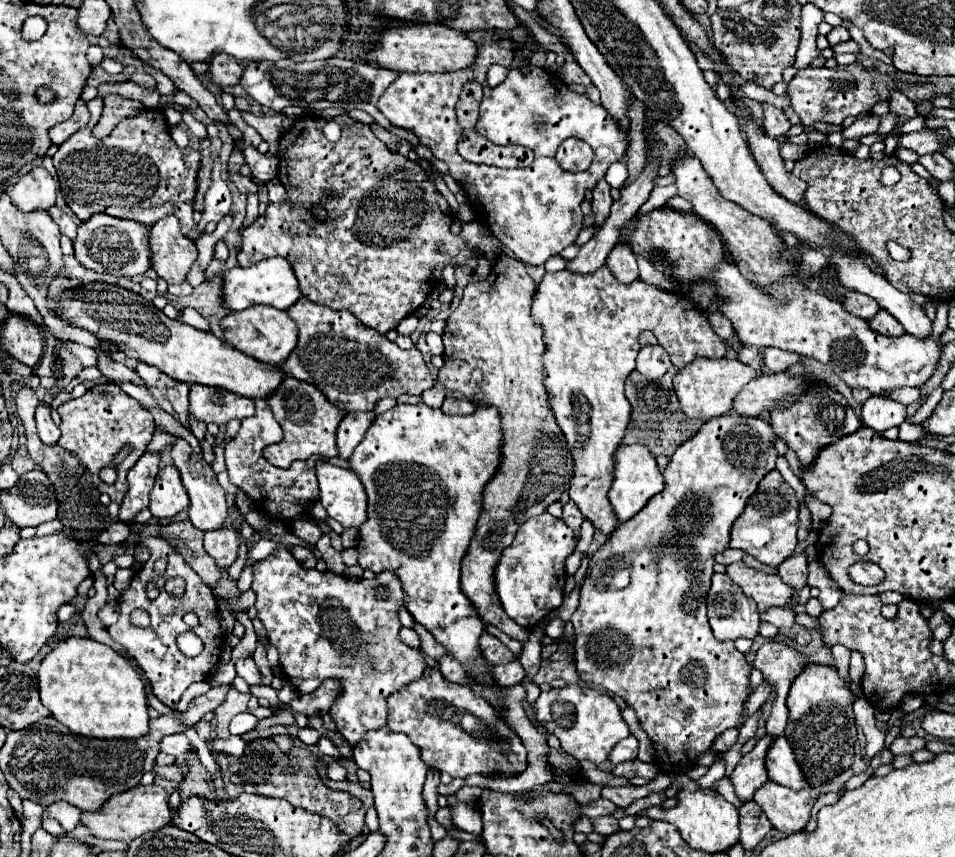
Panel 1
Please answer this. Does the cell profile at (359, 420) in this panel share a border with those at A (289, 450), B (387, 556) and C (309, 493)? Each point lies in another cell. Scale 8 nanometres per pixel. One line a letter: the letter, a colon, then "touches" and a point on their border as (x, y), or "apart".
A: touches (336, 433)
B: touches (362, 439)
C: apart

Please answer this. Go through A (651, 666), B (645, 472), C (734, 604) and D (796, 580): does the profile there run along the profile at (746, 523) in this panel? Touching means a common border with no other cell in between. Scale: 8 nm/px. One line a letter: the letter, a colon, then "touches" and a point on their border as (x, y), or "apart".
A: touches (745, 506)
B: apart
C: apart
D: touches (785, 559)

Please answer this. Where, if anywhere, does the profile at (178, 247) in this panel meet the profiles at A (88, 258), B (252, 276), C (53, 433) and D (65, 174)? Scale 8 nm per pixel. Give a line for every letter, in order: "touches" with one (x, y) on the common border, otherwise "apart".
A: touches (149, 248)
B: apart
C: apart
D: touches (175, 215)

